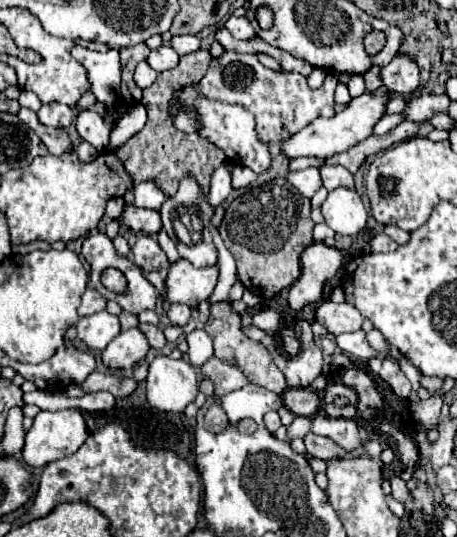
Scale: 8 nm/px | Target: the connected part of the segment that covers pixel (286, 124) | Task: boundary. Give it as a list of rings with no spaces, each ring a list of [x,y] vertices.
[[[226,50],[220,58],[212,60],[206,76],[196,84],[196,88],[204,98],[226,104],[240,104],[246,110],[250,110],[256,118],[258,140],[270,144],[288,140],[290,136],[294,136],[298,130],[306,128],[312,120],[320,116],[332,118],[336,84],[338,84],[336,76],[326,74],[322,88],[312,90],[306,82],[306,76],[298,72],[270,70],[258,62],[256,54],[238,54]]]

